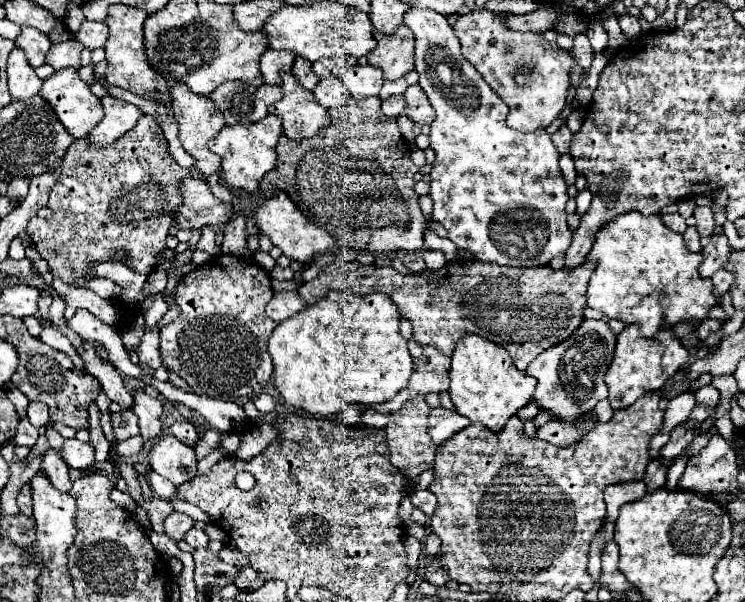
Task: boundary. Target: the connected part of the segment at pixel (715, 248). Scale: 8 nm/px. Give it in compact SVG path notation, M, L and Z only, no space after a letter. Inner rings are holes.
M713 235L711 243L707 247L703 247L701 255L703 255L703 263L699 265L699 275L703 279L711 279L715 275L715 271L723 269L725 263L727 263L727 259L729 259L727 237Z

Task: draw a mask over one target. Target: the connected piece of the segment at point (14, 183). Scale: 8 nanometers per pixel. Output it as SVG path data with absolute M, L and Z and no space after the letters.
M15 177L8 184L7 196L11 199L11 201L14 204L15 202L17 202L18 205L20 205L24 200L24 197L20 198L20 196L27 195L28 188L28 179L25 179L24 177Z

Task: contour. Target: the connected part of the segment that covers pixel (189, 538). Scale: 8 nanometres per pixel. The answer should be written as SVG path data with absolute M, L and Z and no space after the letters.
M191 529L187 535L185 535L185 541L187 545L191 545L193 549L207 549L209 547L209 537L205 531L199 531L199 529Z

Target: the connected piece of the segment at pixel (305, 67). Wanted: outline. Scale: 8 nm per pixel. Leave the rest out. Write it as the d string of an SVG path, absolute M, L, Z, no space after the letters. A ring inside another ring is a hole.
M297 57L295 59L295 63L293 63L293 69L291 69L291 73L299 79L299 83L305 87L305 89L313 89L315 85L317 85L317 77L315 77L315 73L313 73L313 69L311 69L311 61L307 61L307 59L303 59L303 57Z

